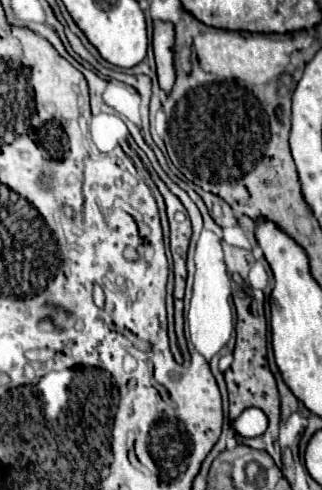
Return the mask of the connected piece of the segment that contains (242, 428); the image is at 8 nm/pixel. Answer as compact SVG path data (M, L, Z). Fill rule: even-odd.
M250 407L250 411L244 411L232 423L232 427L242 437L258 437L258 435L262 435L262 431L266 431L266 415L262 415L262 411L258 411L258 409Z

